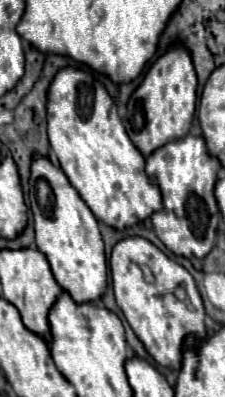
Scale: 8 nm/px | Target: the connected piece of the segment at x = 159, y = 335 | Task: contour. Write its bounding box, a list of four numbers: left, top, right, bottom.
[110,235,206,369]

